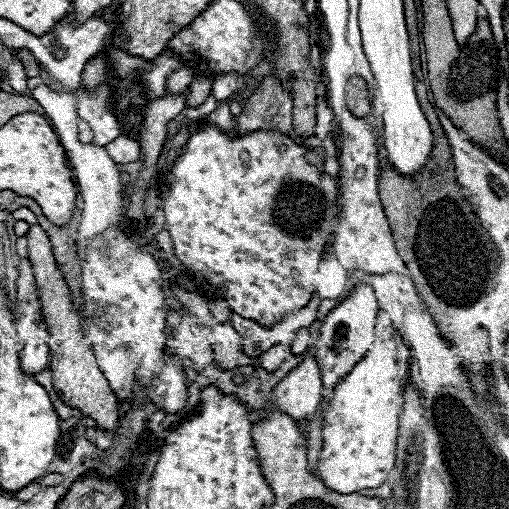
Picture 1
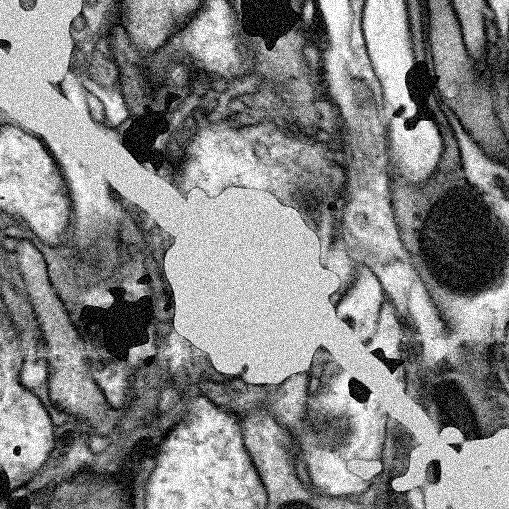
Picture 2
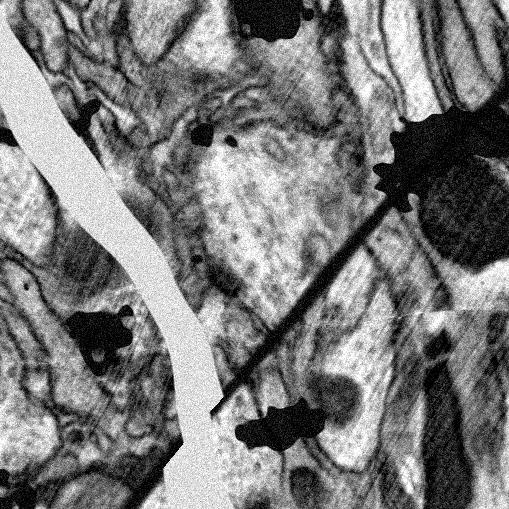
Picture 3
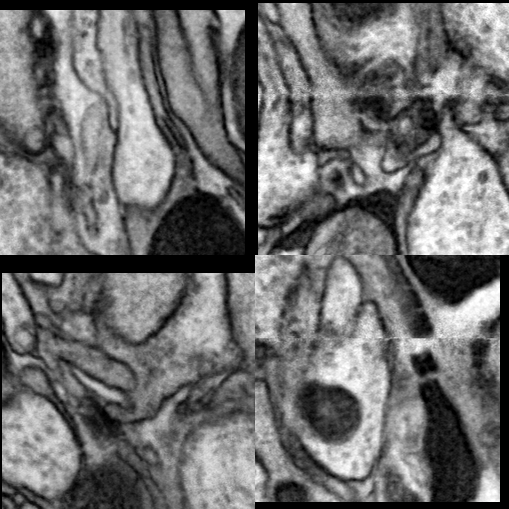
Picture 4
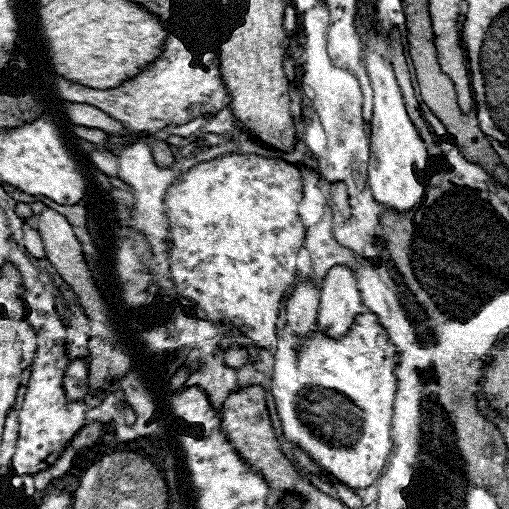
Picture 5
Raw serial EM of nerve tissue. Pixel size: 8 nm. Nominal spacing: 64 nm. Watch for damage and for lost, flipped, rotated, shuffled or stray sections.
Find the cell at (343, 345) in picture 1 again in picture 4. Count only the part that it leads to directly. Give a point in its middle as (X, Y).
(341, 302)

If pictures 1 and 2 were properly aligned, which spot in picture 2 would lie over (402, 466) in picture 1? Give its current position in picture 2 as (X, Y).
(387, 470)

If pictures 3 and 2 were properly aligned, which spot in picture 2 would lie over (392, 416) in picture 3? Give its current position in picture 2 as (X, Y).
(395, 438)

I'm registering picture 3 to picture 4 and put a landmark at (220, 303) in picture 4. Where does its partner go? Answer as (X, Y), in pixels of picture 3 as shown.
(222, 24)

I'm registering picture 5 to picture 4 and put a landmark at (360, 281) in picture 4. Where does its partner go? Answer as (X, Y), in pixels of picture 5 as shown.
(359, 292)

